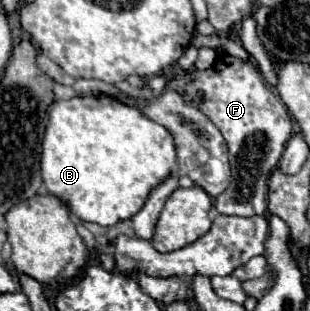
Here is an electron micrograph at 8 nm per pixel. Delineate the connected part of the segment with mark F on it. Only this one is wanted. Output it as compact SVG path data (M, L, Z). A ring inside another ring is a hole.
M221 55L217 63L207 71L193 71L185 73L181 77L175 77L167 83L167 89L177 89L187 93L187 101L203 109L203 113L221 129L227 145L229 145L229 161L231 161L231 185L215 197L215 209L221 215L237 215L237 217L253 217L253 215L265 215L267 213L267 183L269 173L275 169L275 165L281 159L281 153L285 149L285 143L291 137L291 119L281 103L281 99L263 83L261 73L253 63L245 63L231 55ZM197 91L205 93L205 101L201 103L197 97Z

